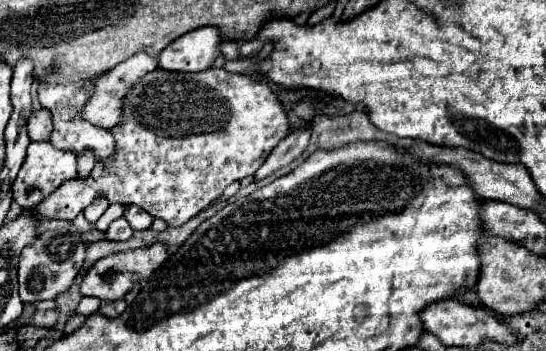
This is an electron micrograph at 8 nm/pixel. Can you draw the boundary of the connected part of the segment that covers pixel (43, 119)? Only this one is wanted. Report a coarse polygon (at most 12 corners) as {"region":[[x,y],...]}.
{"region":[[32,112],[28,136],[32,142],[48,142],[52,134],[52,114]]}

